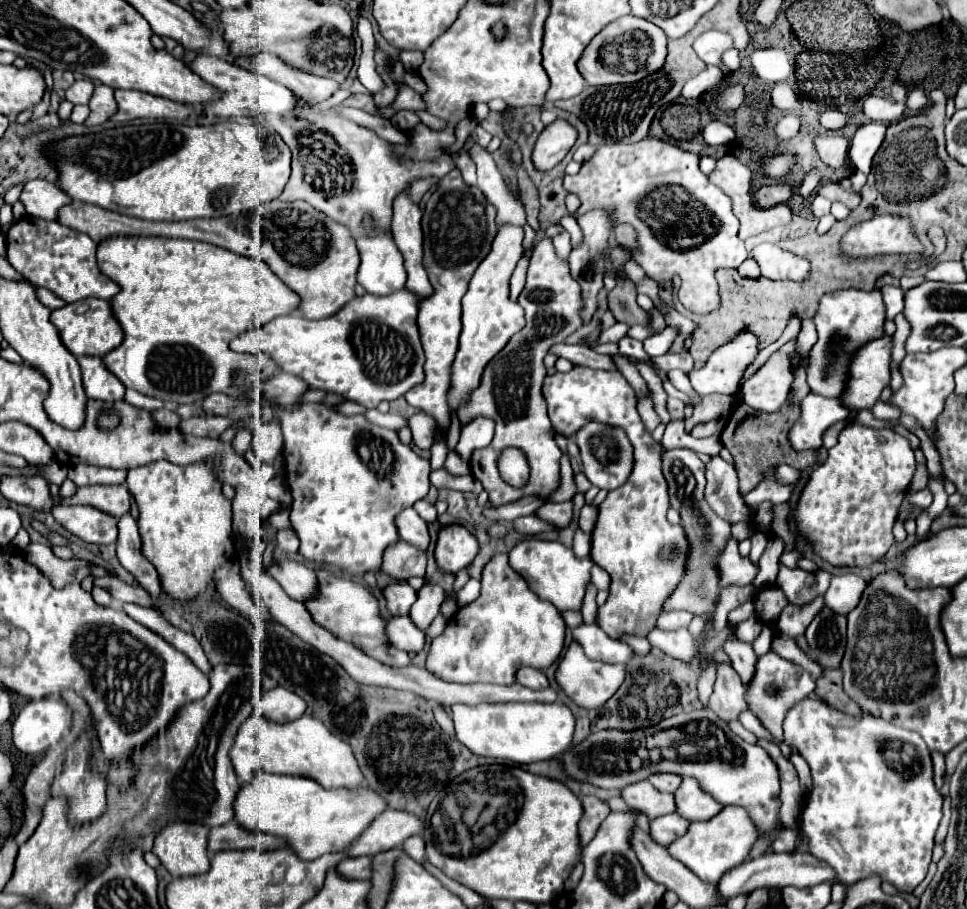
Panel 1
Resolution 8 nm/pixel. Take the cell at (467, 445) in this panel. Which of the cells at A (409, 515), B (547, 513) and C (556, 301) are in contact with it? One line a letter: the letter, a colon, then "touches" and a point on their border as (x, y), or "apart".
A: apart
B: apart
C: touches (493, 431)

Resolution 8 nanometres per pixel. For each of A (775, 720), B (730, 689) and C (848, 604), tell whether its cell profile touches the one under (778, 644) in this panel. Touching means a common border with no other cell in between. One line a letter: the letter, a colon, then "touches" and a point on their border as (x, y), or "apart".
A: touches (800, 667)
B: apart
C: apart

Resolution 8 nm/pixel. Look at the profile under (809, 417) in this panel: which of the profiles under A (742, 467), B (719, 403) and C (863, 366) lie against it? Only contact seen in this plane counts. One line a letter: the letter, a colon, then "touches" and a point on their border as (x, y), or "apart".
A: touches (791, 443)
B: apart
C: touches (844, 404)

